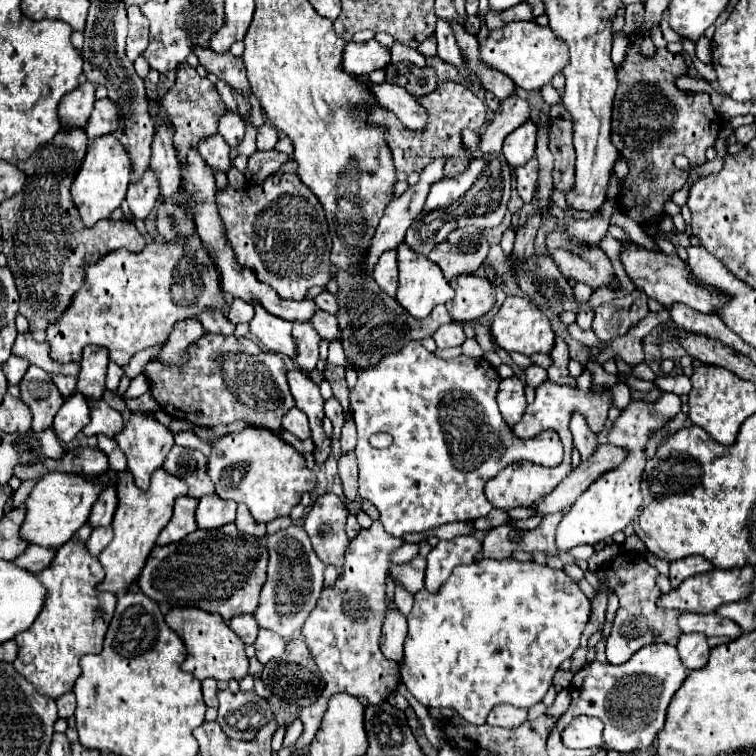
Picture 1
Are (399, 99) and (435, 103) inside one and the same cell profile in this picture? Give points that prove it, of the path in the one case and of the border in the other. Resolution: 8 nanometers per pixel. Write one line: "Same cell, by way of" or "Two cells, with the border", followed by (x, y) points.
Two cells, with the border (380, 107), (390, 110), (395, 114), (407, 130), (425, 131), (428, 112), (427, 109), (424, 109), (423, 105), (420, 105), (419, 99)

